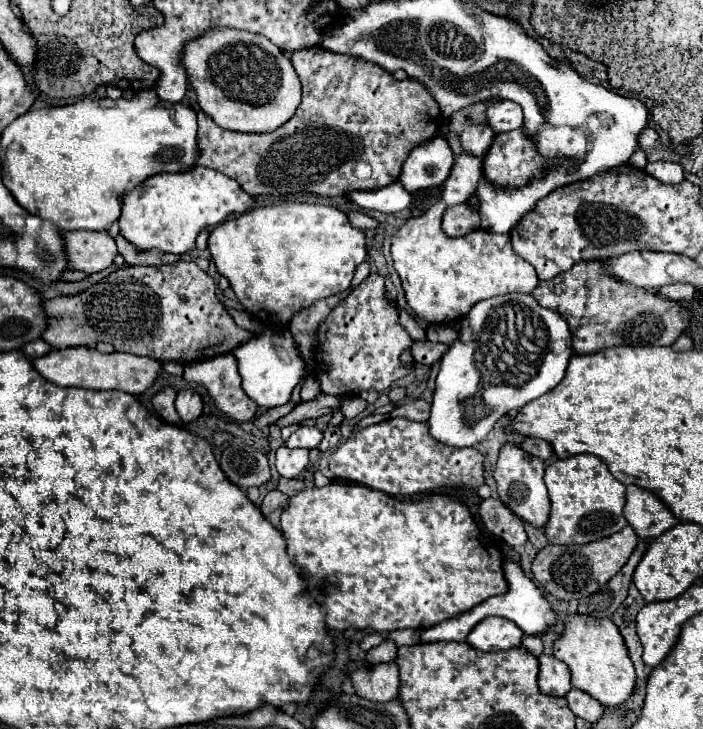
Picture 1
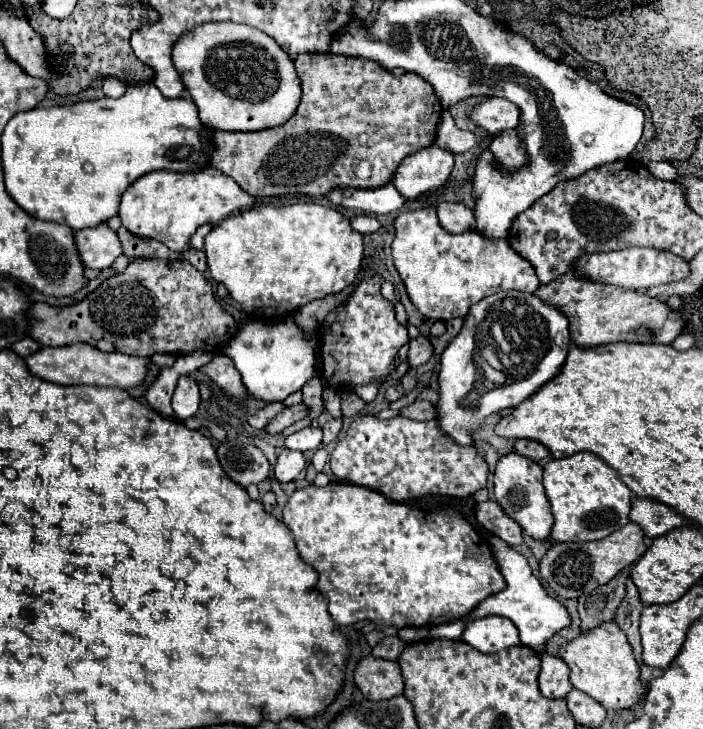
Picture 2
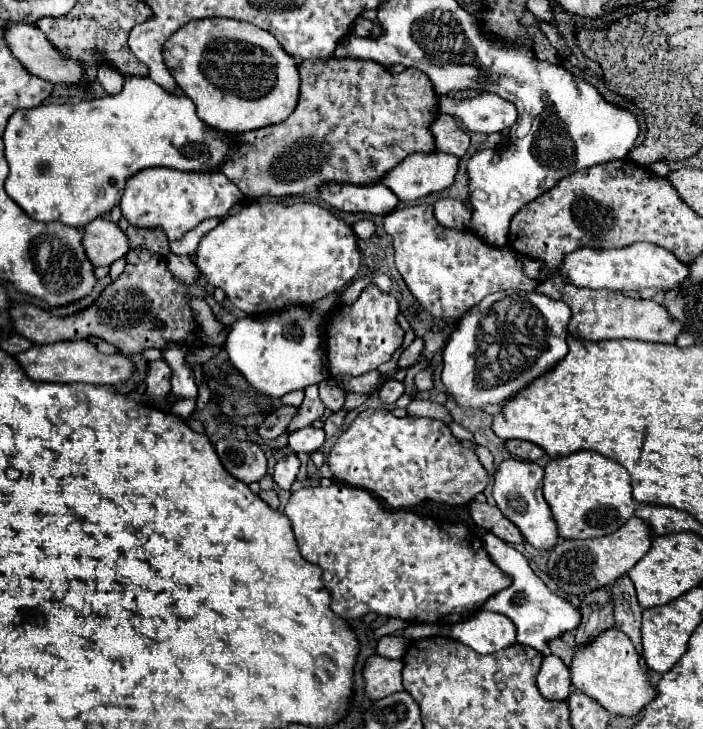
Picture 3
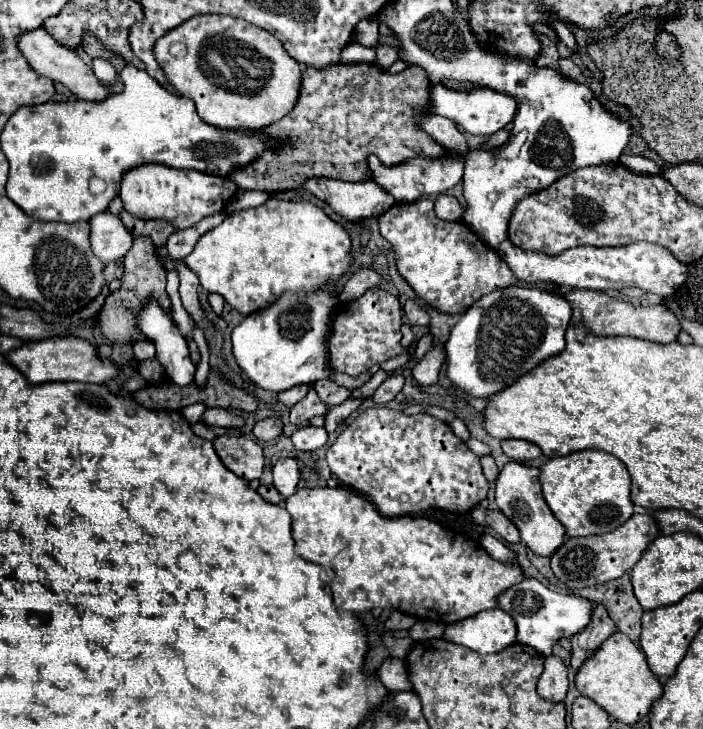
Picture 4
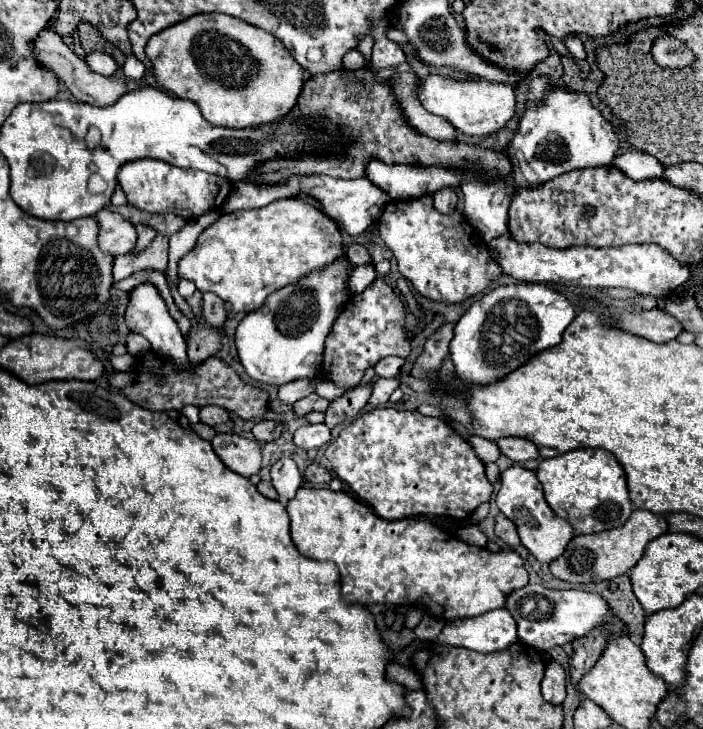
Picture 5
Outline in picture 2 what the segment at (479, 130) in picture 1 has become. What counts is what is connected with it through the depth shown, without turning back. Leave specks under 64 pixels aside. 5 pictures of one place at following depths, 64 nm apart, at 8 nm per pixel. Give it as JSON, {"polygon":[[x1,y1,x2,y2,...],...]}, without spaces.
{"polygon":[[442,112,442,120,440,120,438,132,436,132,436,144,450,152,466,152,466,150,472,150,472,148,484,144,484,140,478,138,470,130,458,130,454,126,450,112]]}

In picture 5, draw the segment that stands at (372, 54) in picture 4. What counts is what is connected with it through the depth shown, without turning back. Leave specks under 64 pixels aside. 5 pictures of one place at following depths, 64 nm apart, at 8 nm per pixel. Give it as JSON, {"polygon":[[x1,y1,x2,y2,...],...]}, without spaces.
{"polygon":[[358,48,346,52,346,56,344,56,344,68,358,70,358,68,364,68,364,66,366,66,366,58,362,56,362,52]]}

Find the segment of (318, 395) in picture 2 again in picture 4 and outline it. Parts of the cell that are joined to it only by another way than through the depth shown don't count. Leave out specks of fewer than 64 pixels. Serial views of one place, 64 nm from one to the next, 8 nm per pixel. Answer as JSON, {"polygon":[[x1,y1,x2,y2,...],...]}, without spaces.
{"polygon":[[310,386,308,394,306,394,296,406,292,406,292,410,290,410,290,422,302,426,302,424,308,424,308,420,312,420,314,416,324,416,326,410,328,410,328,408,326,408,326,404,318,398,314,386]]}

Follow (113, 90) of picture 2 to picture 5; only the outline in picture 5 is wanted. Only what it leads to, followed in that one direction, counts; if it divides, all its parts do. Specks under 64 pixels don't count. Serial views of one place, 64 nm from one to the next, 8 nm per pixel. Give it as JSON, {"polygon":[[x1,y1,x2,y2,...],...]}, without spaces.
{"polygon":[[92,52,92,54,88,54,86,56,86,62,88,62,88,66,94,70,94,72,98,72,98,74,102,74,102,76,112,76,114,72,116,72,116,62,108,56,108,54,102,54,102,52]]}

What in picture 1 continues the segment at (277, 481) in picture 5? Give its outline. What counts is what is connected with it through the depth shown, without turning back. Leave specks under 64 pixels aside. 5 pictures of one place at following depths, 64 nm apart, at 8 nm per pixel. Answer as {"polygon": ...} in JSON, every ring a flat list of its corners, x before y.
{"polygon":[[280,446,276,450,276,470,280,476,284,478,296,478,300,476,306,466,308,466,308,454,310,450,304,448,288,448,288,446]]}

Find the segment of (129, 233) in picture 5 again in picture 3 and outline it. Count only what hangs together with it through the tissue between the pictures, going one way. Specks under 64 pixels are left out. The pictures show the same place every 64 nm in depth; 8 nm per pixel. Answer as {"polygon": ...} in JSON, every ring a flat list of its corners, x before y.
{"polygon":[[96,218,82,230,82,244,92,266,110,266,114,260,128,254,128,238,116,224,106,218]]}

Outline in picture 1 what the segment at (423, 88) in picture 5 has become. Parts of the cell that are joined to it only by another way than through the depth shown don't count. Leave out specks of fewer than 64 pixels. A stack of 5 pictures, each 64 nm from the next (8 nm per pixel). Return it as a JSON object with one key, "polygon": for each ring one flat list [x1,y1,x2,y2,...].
{"polygon":[[510,100,494,102,494,104,488,108,488,124,492,126,492,130,494,130,496,134,522,128,522,126,524,126,524,116,522,116,520,104,510,102]]}

